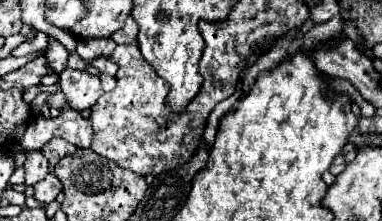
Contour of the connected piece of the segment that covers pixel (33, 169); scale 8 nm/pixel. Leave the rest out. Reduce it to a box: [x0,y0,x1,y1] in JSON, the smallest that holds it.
[16,146,50,186]

